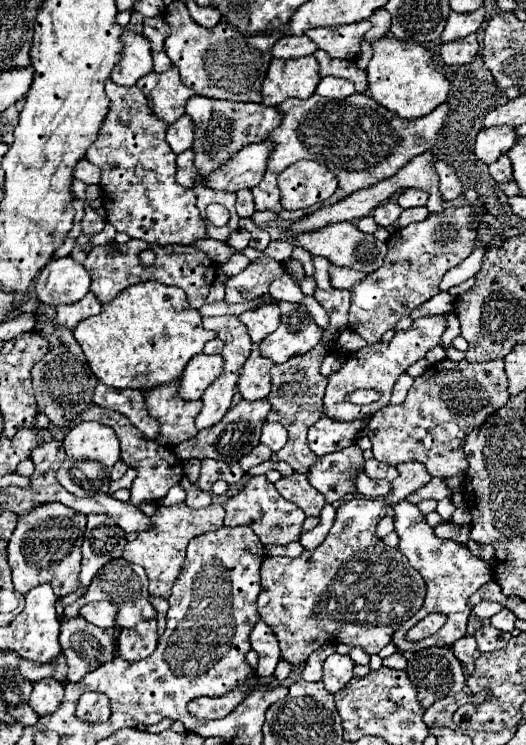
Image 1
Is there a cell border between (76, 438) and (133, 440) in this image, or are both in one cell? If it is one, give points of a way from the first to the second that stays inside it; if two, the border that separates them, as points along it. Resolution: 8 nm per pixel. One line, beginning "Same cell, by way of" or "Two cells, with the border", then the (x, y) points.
Two cells, with the border (72, 425), (83, 421), (96, 421), (100, 424), (113, 428), (114, 432), (116, 433), (116, 436), (118, 437), (118, 440), (120, 441), (120, 459)

